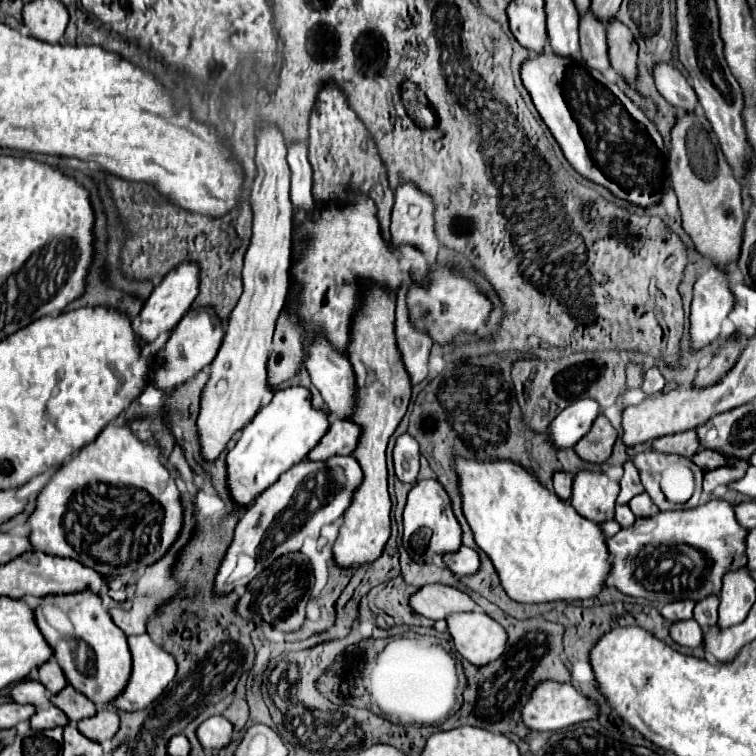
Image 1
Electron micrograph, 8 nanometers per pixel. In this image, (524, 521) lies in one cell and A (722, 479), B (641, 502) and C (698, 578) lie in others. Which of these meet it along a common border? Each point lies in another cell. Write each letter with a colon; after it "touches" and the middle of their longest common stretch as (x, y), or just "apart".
A: apart
B: apart
C: touches (610, 560)

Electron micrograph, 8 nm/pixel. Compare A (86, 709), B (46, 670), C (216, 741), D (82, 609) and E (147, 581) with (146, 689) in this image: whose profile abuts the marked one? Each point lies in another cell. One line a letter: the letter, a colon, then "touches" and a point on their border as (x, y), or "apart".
A: apart
B: apart
C: apart
D: touches (130, 671)
E: touches (136, 634)

